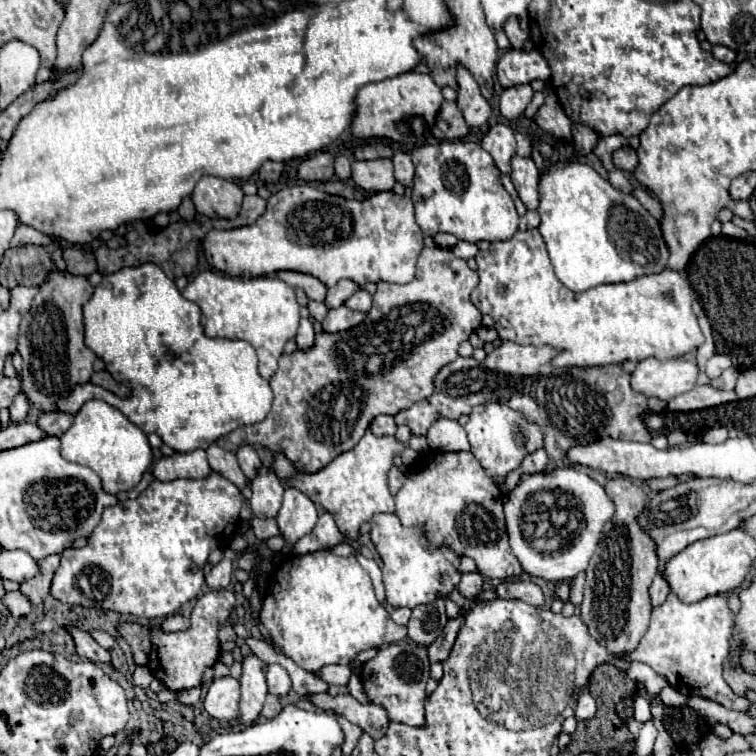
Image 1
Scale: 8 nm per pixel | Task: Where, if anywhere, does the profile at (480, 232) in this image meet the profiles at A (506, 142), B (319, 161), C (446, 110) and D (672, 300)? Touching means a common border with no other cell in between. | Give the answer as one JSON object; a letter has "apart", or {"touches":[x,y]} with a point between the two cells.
{"A":{"touches":[490,155]},"B":"apart","C":{"touches":[449,140]},"D":{"touches":[505,239]}}

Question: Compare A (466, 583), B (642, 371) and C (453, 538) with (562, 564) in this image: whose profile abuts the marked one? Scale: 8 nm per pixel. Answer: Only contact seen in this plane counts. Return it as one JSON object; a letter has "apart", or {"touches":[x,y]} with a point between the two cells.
{"A":"apart","B":"apart","C":{"touches":[507,537]}}

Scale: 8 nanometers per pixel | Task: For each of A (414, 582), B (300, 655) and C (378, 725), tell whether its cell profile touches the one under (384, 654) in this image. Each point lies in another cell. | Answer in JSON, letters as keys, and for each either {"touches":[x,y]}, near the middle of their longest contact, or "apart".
{"A":"apart","B":{"touches":[392,643]},"C":{"touches":[382,707]}}

